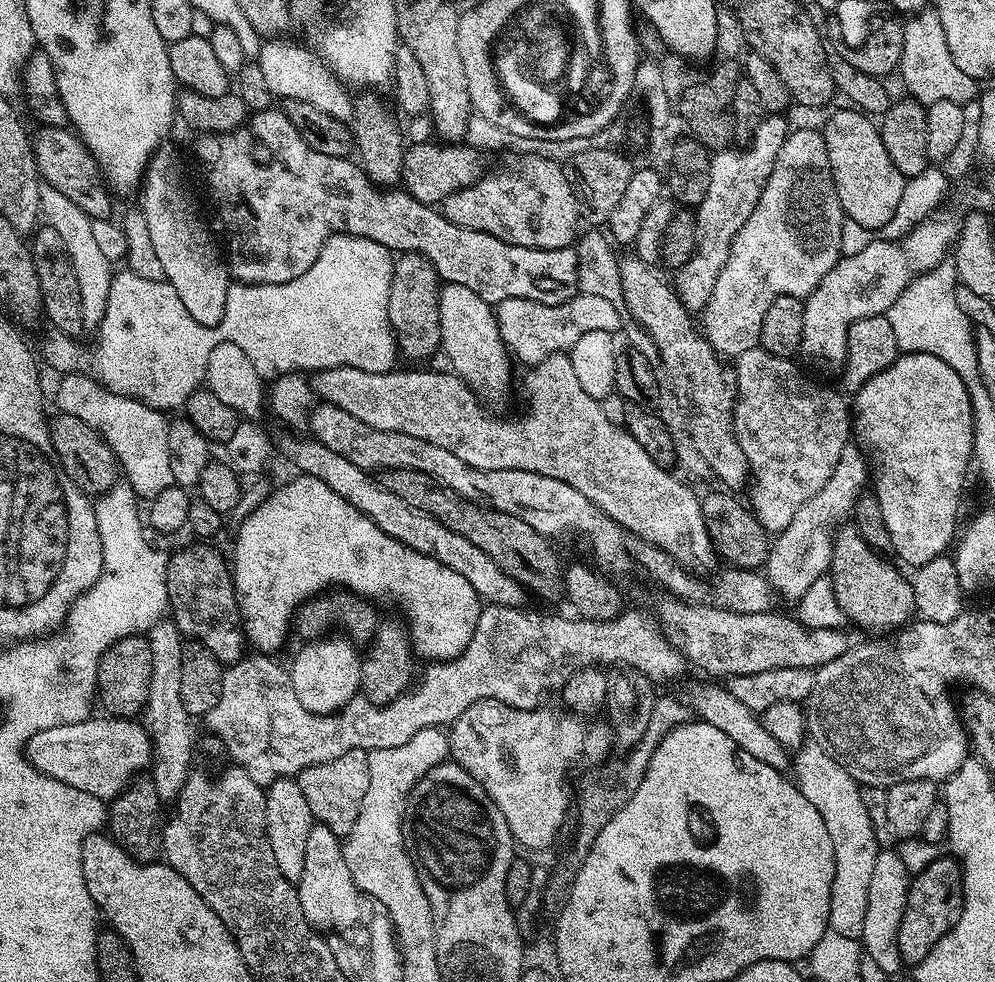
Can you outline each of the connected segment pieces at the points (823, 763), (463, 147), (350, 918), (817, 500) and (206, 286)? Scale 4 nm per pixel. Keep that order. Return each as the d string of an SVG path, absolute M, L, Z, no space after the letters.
M805 742L800 745L794 756L794 783L801 794L822 814L822 822L826 822L826 830L830 830L830 842L834 842L834 886L830 890L829 929L845 938L859 940L862 934L862 922L866 918L866 906L870 903L870 878L874 871L874 858L882 851L881 841L871 824L863 801L861 785L841 766L821 744Z
M412 142L404 149L404 161L400 171L400 184L423 204L443 205L444 199L471 184L477 184L489 171L490 165L483 151L464 142Z
M319 822L313 823L310 835L306 837L306 859L302 865L302 878L295 887L306 922L324 934L332 934L328 932L335 928L356 928L376 912L372 897L361 892L350 874L341 837Z
M848 443L842 450L842 458L838 458L838 466L834 466L834 474L830 474L830 482L826 482L810 502L800 507L786 530L775 533L766 563L766 575L777 597L784 599L785 596L791 602L800 601L810 586L831 569L834 533L841 522L853 515L856 500L870 484L869 461L866 456L864 461L863 455L865 453L859 443Z
M165 150L157 151L151 162L148 164L148 171L144 173L142 181L142 193L144 197L138 200L138 207L144 211L146 227L150 230L150 243L162 261L164 279L182 298L182 306L190 310L190 318L207 328L215 328L222 322L222 314L226 310L226 294L230 283L230 273L225 257L222 255L222 248L216 245L210 229L204 225L202 217L196 213L194 205L188 201L188 196L183 192L184 184L180 181L180 168L176 160Z

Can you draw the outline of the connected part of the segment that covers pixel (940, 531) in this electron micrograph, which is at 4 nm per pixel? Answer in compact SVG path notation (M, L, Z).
M903 353L854 394L854 432L860 435L859 443L870 456L872 451L871 459L880 463L880 477L877 480L875 477L874 493L881 503L883 521L892 543L891 551L912 564L913 569L945 555L958 536L956 519L960 516L960 495L964 492L964 475L974 456L972 403L962 378L958 378L942 358L934 358L934 354Z

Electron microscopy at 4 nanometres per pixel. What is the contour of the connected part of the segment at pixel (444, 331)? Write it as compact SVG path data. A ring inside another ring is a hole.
M444 284L440 289L440 346L448 355L451 371L471 386L481 401L500 400L512 384L513 357L498 330L493 305L466 286Z

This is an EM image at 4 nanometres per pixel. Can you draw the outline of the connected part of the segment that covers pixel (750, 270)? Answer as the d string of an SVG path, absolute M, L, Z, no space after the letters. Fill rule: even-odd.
M800 128L797 132L796 129L789 131L788 140L782 142L782 150L778 150L778 158L774 162L774 170L762 190L762 198L758 198L758 206L754 206L754 214L750 214L750 218L746 218L746 226L742 226L742 230L738 230L738 234L730 246L730 258L726 258L726 266L722 270L722 274L718 274L718 282L714 286L714 294L710 294L710 302L706 302L702 313L702 319L704 319L702 334L710 342L712 351L717 356L721 358L735 358L741 356L746 350L759 345L760 335L762 334L762 318L766 318L766 310L770 310L770 302L774 302L774 298L779 296L806 298L819 286L822 278L826 274L830 274L833 266L840 261L842 228L845 219L844 210L839 204L838 193L835 190L834 178L831 176L830 161L827 158L826 142L823 141L822 132L816 128L815 130L812 128Z

